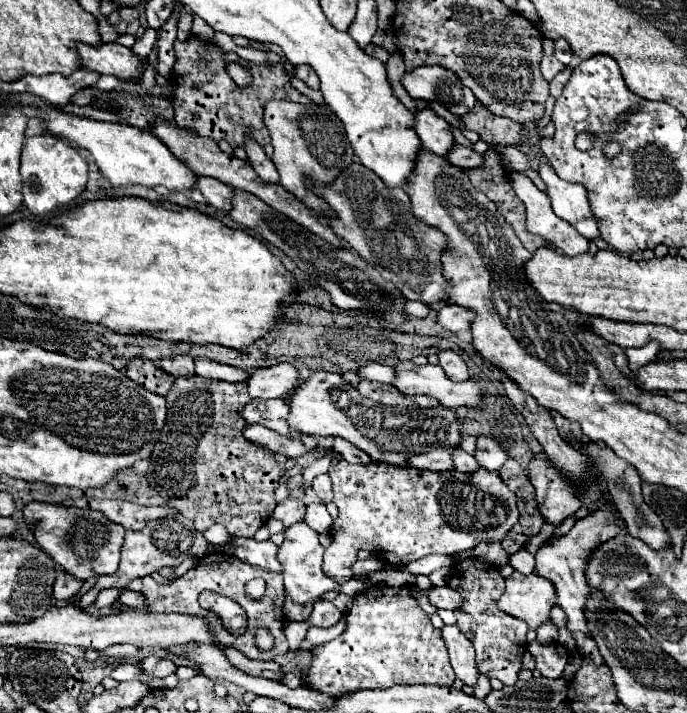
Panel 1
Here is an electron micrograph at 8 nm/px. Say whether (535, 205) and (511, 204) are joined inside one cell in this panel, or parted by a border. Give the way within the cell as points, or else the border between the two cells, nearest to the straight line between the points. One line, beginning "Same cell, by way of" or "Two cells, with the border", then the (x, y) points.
Two cells, with the border (508, 173), (510, 186), (526, 207), (526, 228), (532, 234), (537, 234), (539, 237), (547, 240), (547, 243)

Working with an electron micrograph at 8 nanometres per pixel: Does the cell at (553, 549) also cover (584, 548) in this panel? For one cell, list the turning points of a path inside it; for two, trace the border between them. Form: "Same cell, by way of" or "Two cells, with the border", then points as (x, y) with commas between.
Same cell, by way of (569, 549)

